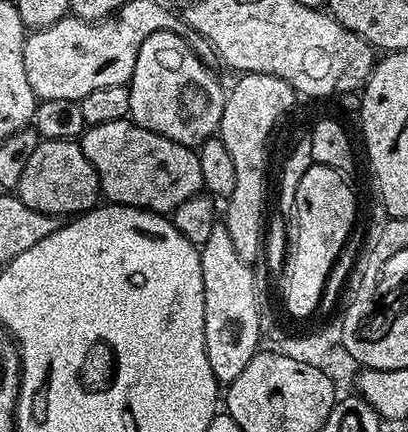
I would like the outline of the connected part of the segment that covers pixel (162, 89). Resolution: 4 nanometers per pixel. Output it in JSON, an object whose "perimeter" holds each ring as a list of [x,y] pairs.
{"perimeter":[[[167,30],[152,33],[140,46],[136,66],[128,83],[129,119],[140,127],[148,128],[166,139],[172,139],[173,142],[191,148],[200,146],[204,140],[217,133],[226,95],[224,86],[222,90],[221,84],[210,69],[212,68],[191,49],[189,41],[183,35]]]}

